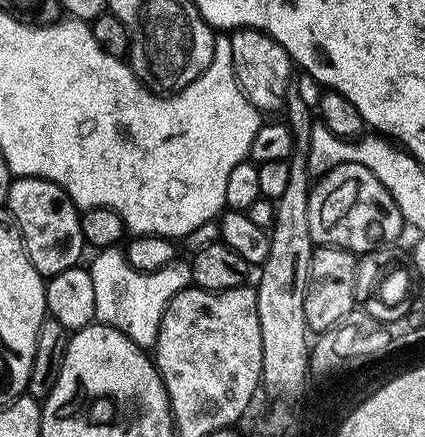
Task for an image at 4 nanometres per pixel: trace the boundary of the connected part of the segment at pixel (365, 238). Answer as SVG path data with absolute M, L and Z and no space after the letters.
M343 163L337 167L325 170L325 175L320 180L311 184L308 193L308 217L309 217L309 229L312 234L313 240L317 244L326 247L343 247L345 251L351 251L353 253L365 253L369 251L375 251L382 248L383 243L392 243L400 235L400 230L405 230L406 224L402 213L398 209L398 205L394 205L394 197L390 197L390 193L386 193L386 189L382 185L382 181L378 181L378 177L374 177L374 173L370 173L370 169L366 169L362 165L357 163Z

